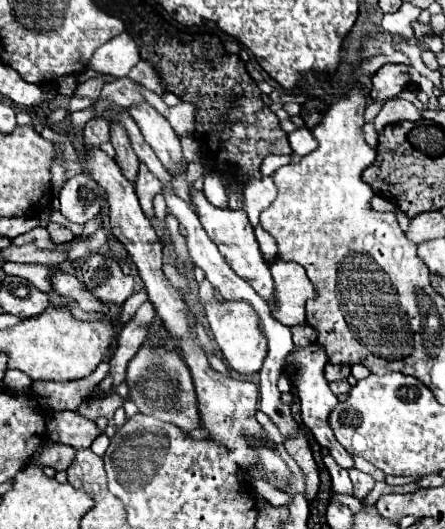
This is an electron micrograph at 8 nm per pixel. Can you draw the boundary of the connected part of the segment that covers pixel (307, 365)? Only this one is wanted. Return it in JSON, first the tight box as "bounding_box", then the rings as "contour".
{"bounding_box":[287,345,353,469],"contour":[[[309,345],[309,347],[303,347],[303,349],[293,349],[291,355],[287,357],[287,363],[293,365],[293,371],[295,371],[295,387],[297,387],[297,393],[299,393],[299,401],[301,401],[301,419],[305,423],[305,427],[313,433],[313,437],[317,439],[317,443],[321,447],[327,447],[331,457],[345,469],[351,469],[353,467],[353,459],[351,455],[345,451],[343,445],[337,443],[337,439],[333,437],[333,431],[329,429],[329,411],[339,403],[337,397],[331,393],[329,389],[329,383],[325,381],[323,377],[323,367],[327,363],[327,355],[325,355],[325,349],[321,345]]]}

